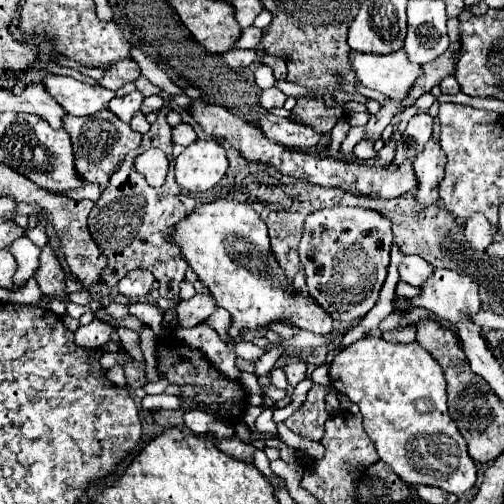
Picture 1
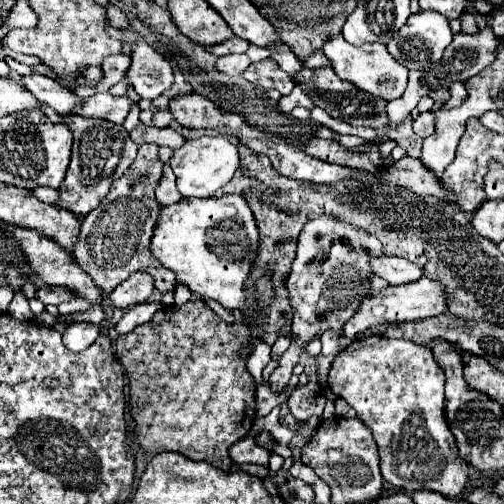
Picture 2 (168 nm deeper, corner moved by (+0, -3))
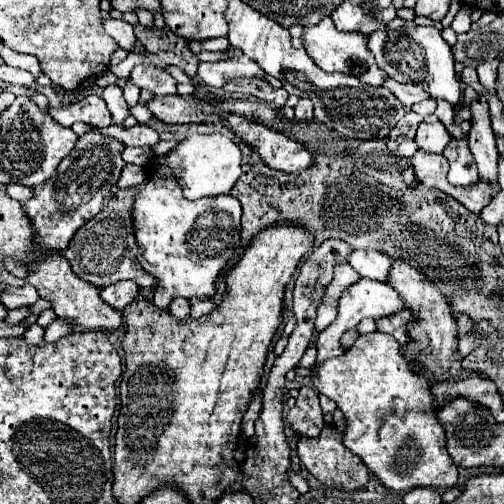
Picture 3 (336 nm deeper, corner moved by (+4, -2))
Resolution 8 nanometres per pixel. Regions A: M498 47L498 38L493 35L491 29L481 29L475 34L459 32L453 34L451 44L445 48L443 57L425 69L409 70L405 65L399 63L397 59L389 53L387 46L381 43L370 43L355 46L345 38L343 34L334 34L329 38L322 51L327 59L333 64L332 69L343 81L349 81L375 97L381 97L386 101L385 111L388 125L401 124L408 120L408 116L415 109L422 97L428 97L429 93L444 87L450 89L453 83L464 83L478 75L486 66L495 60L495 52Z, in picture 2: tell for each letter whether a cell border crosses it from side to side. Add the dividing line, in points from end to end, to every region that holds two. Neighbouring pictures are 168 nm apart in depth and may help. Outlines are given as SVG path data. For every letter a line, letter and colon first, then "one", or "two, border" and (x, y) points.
A: two, border (410, 70), (407, 75), (404, 91), (398, 97), (386, 102)

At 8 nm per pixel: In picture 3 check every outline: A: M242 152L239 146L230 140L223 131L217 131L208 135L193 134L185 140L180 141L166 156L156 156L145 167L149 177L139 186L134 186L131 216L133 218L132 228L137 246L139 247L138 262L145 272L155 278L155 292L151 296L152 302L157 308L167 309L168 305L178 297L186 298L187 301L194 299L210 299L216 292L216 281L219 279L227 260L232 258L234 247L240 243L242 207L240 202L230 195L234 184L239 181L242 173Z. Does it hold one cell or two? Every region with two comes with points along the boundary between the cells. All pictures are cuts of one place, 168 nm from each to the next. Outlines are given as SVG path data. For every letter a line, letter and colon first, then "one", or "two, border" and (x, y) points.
A: two, border (165, 156), (169, 170), (187, 198), (229, 195)

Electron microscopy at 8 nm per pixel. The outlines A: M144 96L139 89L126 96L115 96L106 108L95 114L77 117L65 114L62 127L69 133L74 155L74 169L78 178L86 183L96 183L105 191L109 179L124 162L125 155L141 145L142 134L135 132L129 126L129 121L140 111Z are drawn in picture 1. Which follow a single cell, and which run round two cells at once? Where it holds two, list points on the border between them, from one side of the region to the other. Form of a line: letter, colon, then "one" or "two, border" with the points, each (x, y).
A: two, border (105, 108), (116, 115), (127, 123)

